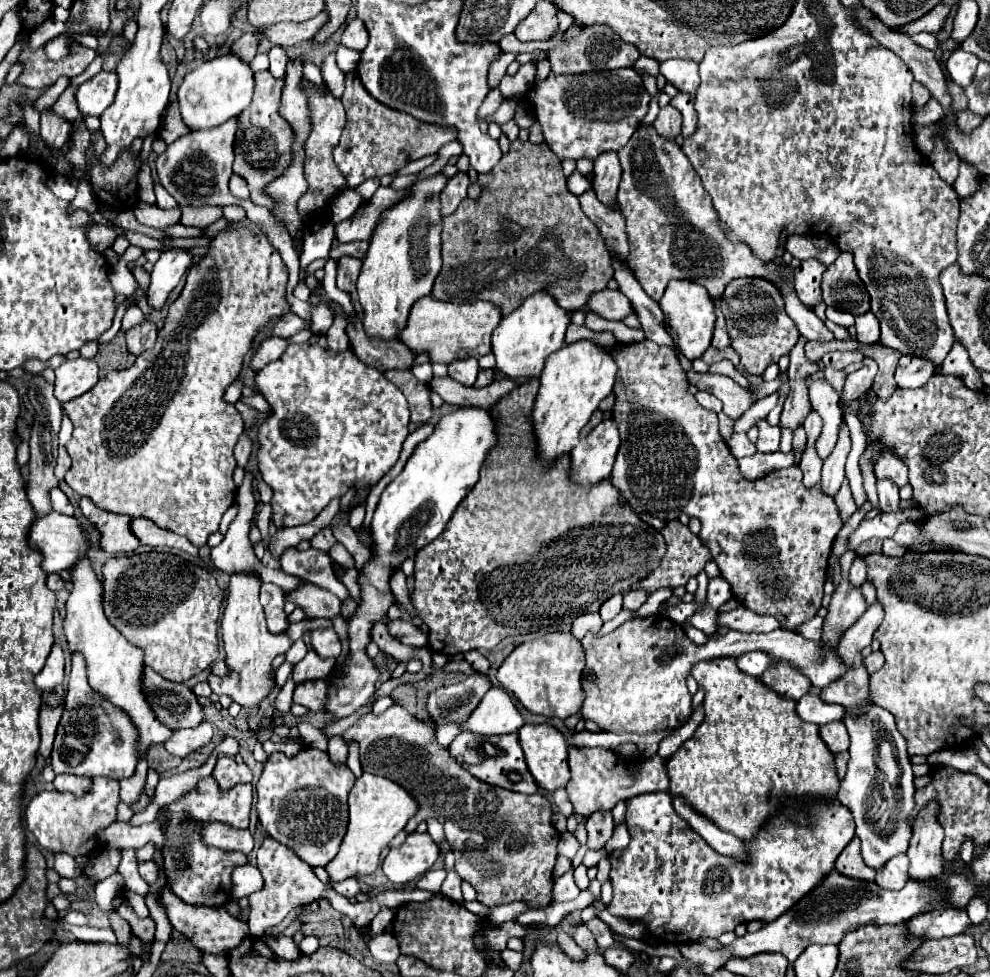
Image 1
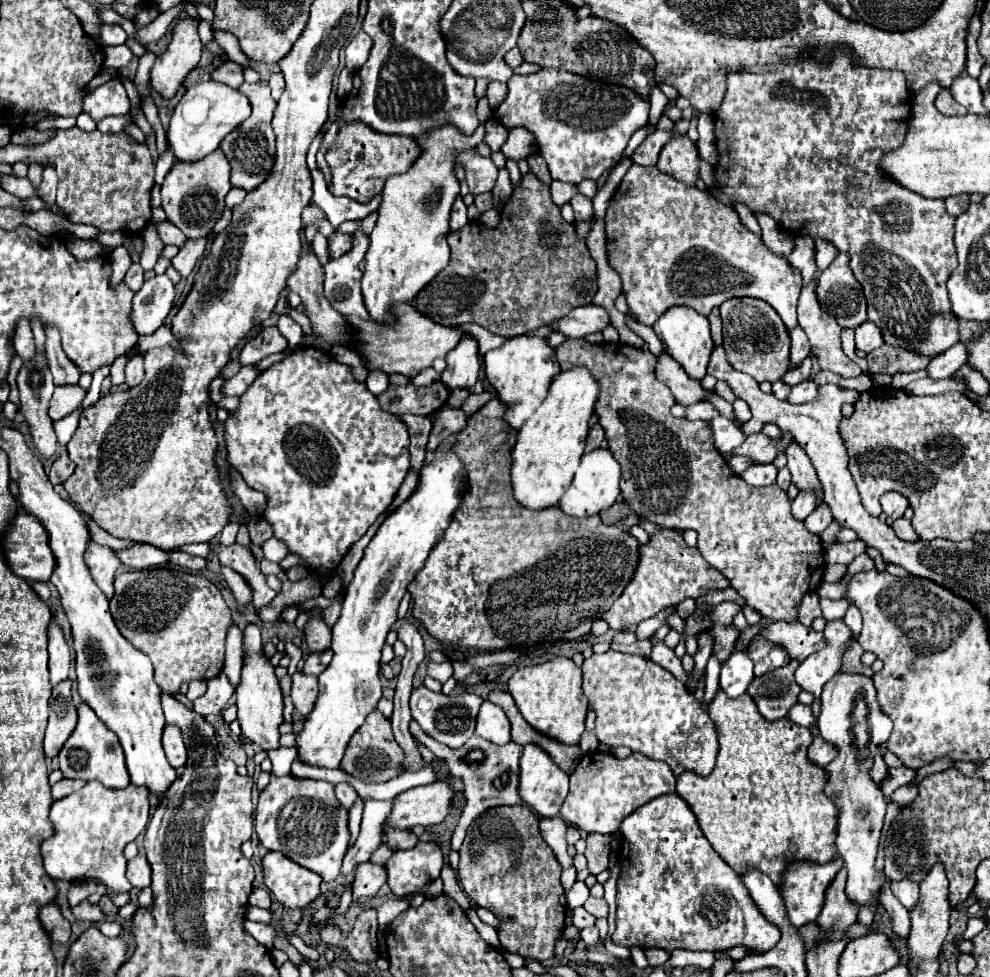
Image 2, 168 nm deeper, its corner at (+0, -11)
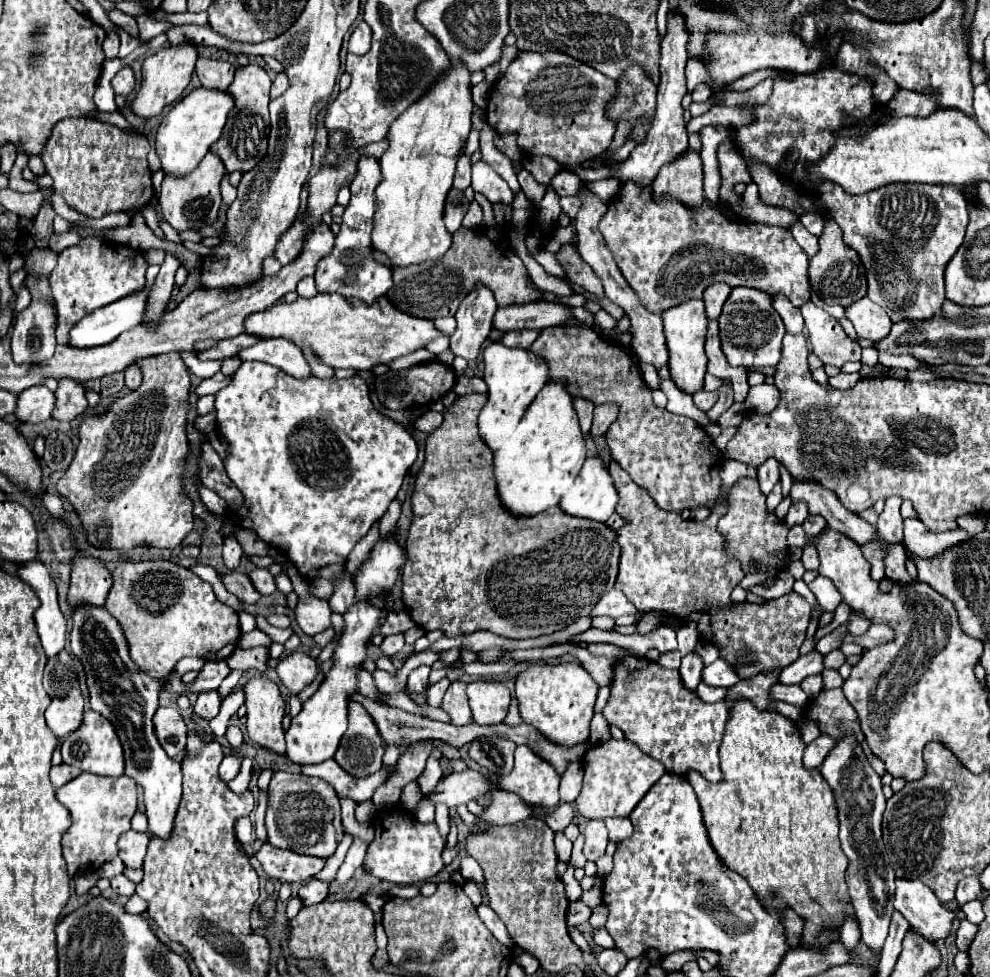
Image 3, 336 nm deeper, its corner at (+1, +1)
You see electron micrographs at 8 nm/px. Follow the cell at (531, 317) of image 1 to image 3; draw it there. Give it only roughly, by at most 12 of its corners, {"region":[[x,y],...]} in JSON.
{"region":[[485,346],[479,434],[499,450],[547,384],[527,348]]}

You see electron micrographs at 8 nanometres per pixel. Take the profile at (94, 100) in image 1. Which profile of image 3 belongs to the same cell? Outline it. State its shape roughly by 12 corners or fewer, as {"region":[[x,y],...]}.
{"region":[[123,68],[111,80],[115,94],[129,96],[135,88],[135,74]]}

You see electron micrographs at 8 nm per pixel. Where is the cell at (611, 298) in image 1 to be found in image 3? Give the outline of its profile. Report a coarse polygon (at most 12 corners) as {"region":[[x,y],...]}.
{"region":[[539,300],[497,308],[493,328],[543,330],[573,318],[571,306]]}

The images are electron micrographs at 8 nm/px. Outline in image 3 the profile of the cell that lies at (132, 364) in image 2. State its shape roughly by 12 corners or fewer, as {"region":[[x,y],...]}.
{"region":[[131,364],[125,370],[125,386],[139,388],[141,368]]}

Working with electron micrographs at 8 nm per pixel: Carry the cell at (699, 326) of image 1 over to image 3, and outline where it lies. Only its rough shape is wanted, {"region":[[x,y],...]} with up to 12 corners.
{"region":[[703,300],[661,312],[669,370],[695,394],[707,372]]}

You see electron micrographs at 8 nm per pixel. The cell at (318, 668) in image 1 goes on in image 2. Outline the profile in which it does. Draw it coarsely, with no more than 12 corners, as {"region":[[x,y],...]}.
{"region":[[332,650],[306,658],[304,674],[318,676],[332,660]]}

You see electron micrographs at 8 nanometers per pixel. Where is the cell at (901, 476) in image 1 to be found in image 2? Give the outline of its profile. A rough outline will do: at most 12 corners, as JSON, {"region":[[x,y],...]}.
{"region":[[886,492],[882,502],[888,526],[904,516],[908,500],[898,492]]}

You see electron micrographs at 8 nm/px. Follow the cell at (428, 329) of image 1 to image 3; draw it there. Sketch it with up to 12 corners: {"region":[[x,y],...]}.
{"region":[[337,294],[249,316],[247,334],[289,338],[327,366],[371,370],[425,348],[431,320],[387,296]]}

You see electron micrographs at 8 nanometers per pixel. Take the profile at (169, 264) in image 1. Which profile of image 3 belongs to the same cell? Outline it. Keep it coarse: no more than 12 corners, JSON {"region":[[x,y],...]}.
{"region":[[159,266],[145,286],[85,316],[71,346],[109,344],[143,322]]}

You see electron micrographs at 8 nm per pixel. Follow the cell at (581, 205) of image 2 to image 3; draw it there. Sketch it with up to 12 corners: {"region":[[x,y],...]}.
{"region":[[559,172],[549,182],[559,196],[577,196],[581,178]]}

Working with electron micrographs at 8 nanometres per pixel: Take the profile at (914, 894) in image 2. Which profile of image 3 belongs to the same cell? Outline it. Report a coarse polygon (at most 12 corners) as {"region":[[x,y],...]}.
{"region":[[897,878],[895,910],[919,934],[943,940],[959,916],[921,880]]}

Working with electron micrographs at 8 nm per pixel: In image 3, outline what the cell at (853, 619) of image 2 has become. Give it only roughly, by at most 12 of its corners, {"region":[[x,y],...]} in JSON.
{"region":[[855,612],[849,614],[847,626],[853,634],[865,632],[869,628],[863,620]]}

